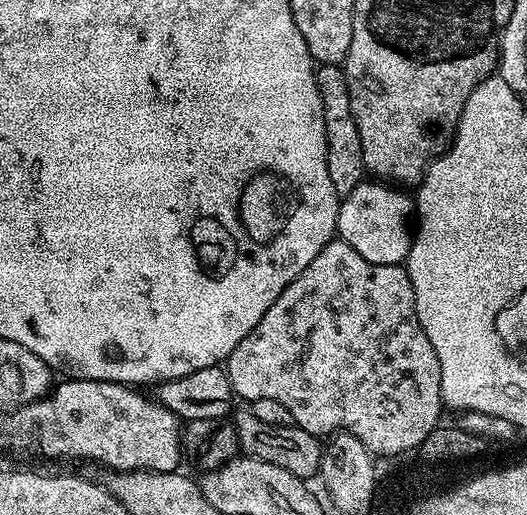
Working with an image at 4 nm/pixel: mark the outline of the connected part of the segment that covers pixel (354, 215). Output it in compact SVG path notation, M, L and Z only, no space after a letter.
M365 181L359 183L351 193L343 196L340 202L339 216L336 219L337 234L344 243L350 245L356 253L364 257L366 261L370 261L371 264L399 266L407 260L412 244L410 222L413 213L414 201L407 192L378 181Z

